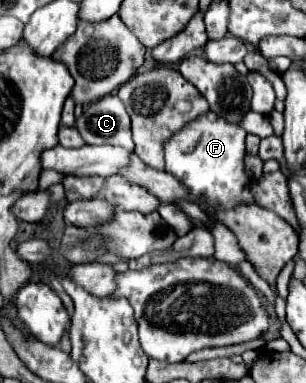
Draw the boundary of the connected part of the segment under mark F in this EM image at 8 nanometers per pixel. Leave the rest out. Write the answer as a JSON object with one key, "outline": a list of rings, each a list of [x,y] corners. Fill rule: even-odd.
{"outline":[[[209,112],[167,140],[165,170],[185,184],[191,196],[203,198],[207,210],[231,210],[237,206],[255,204],[251,192],[253,180],[245,172],[245,136],[247,132],[241,126],[227,124],[227,120],[219,120],[219,116]]]}

